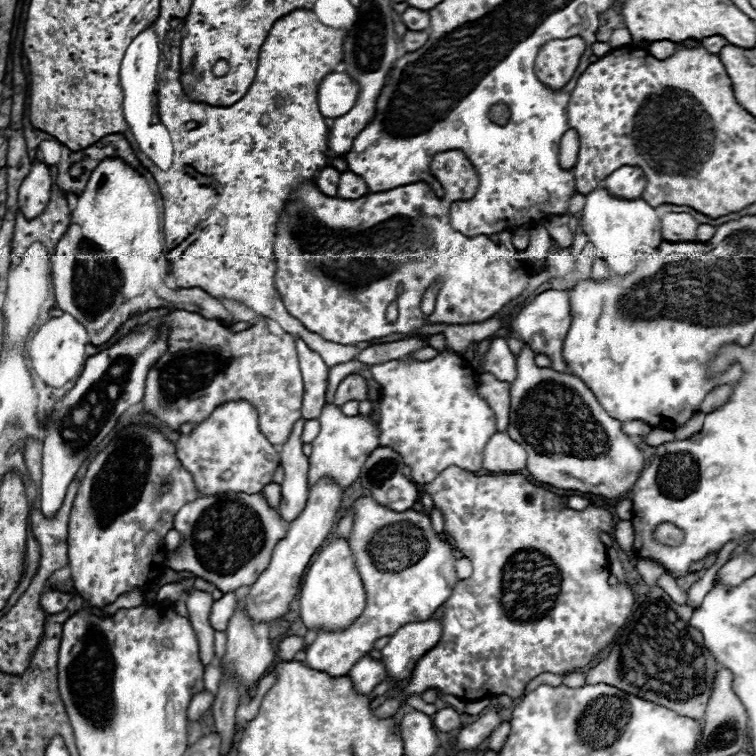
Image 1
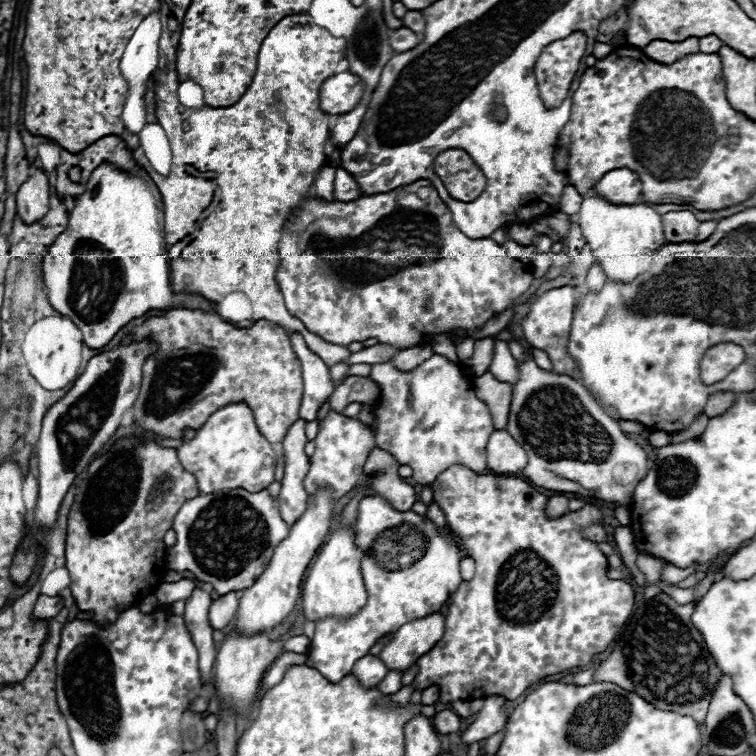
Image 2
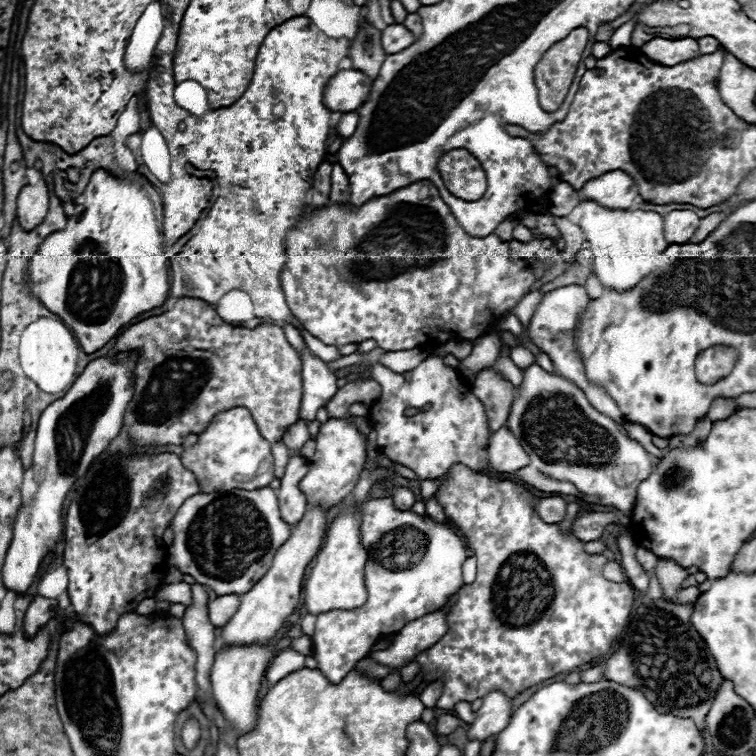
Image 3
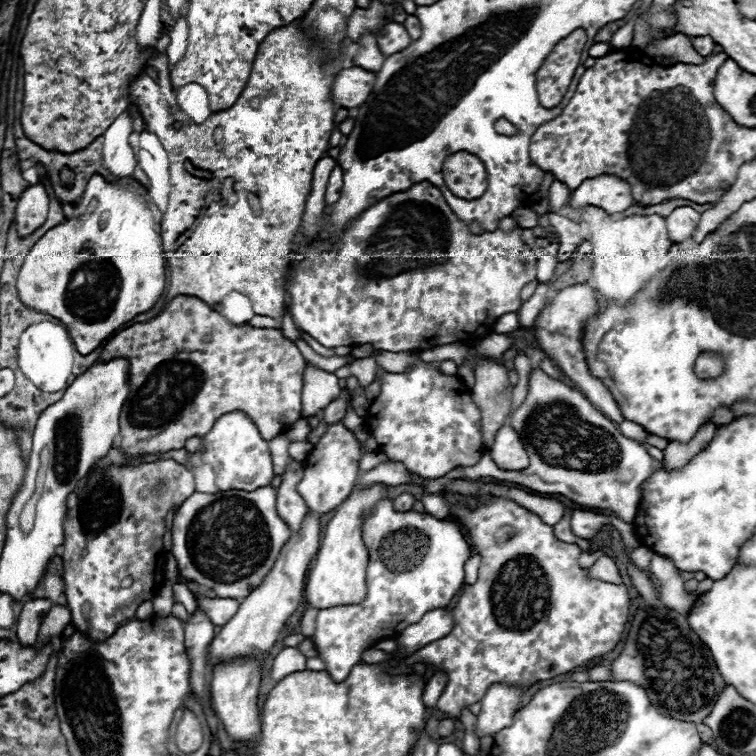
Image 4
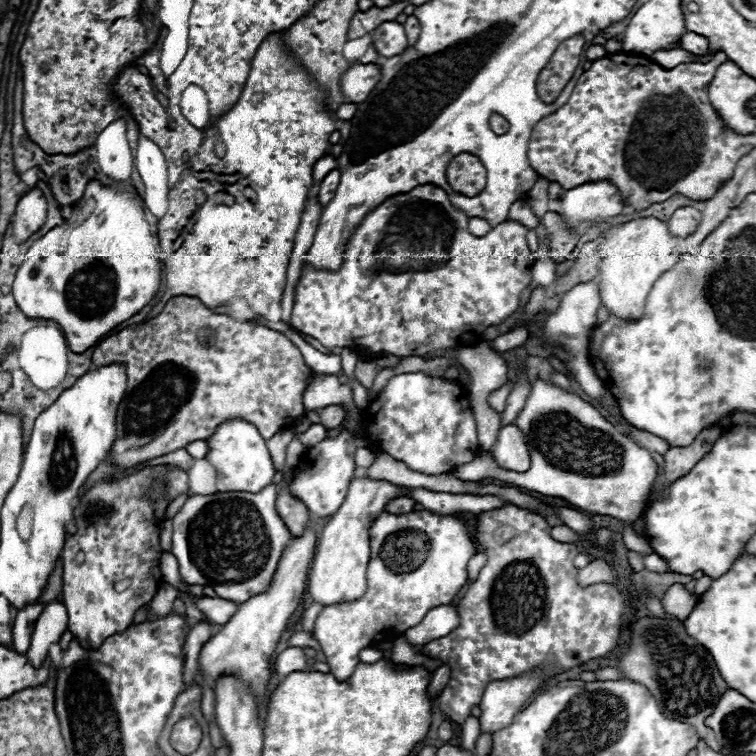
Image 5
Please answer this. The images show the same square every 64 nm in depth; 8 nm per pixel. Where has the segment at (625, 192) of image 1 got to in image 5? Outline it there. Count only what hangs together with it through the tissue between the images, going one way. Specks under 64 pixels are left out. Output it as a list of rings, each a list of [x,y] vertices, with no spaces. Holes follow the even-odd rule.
[[[608,180],[588,182],[578,188],[566,190],[558,202],[562,206],[560,216],[572,228],[580,228],[582,224],[592,224],[598,218],[616,216],[624,208],[622,194]]]

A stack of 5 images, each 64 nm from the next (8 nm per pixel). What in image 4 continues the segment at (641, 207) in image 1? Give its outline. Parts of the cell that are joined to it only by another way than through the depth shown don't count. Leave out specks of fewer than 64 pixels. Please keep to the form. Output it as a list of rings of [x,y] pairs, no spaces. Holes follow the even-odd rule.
[[[588,206],[578,217],[572,214],[573,220],[579,220],[588,224],[590,230],[590,244],[592,244],[592,270],[594,270],[594,286],[596,290],[606,298],[614,302],[628,302],[632,300],[642,286],[652,280],[656,272],[660,272],[664,266],[660,264],[662,258],[666,258],[668,250],[674,246],[674,242],[668,238],[666,222],[658,214],[650,216],[626,216],[620,220],[614,220],[610,214],[606,214],[602,208]]]

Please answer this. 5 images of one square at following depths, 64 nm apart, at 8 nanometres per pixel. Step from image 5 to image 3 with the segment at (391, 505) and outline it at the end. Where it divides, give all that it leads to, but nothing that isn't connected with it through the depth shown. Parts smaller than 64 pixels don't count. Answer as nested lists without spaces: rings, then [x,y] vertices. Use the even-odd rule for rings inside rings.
[[[398,486],[398,488],[392,488],[392,502],[398,510],[410,510],[412,504],[416,502],[414,500],[414,494],[410,488],[404,488],[404,486]]]

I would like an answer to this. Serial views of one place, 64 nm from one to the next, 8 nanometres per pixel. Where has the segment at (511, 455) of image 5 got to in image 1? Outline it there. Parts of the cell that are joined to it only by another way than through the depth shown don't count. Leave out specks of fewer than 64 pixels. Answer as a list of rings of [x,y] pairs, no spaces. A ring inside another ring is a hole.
[[[496,432],[484,446],[482,468],[488,472],[520,472],[526,468],[526,452],[506,432]]]

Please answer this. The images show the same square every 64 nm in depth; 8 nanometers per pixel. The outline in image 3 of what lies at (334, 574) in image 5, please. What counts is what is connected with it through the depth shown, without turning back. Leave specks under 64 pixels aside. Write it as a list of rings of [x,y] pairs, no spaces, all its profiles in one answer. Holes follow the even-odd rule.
[[[358,508],[342,512],[328,528],[324,544],[310,564],[310,572],[304,582],[304,606],[310,614],[322,614],[330,610],[352,610],[366,604],[364,566],[368,562],[368,550],[360,544],[360,512]]]

